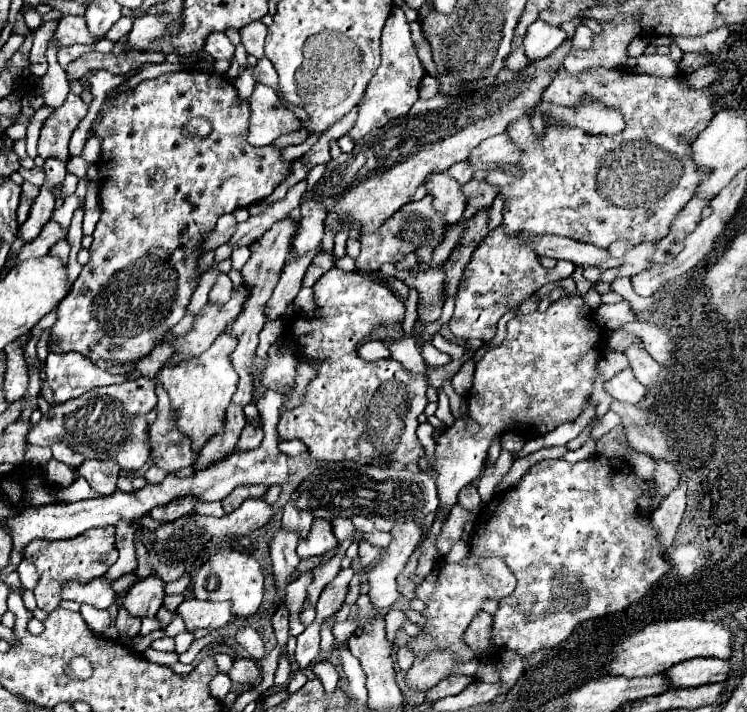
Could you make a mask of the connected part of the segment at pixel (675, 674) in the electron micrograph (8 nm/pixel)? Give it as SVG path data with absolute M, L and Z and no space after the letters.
M693 658L667 670L677 688L695 688L713 682L725 682L731 676L731 662L719 658Z

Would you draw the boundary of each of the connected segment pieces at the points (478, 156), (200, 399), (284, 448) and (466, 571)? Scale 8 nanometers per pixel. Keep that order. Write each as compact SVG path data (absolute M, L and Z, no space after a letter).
M503 132L499 136L493 136L481 142L477 150L471 154L469 162L475 166L475 170L483 170L483 168L493 168L497 164L505 164L505 162L517 162L519 158L521 158L521 148L509 142L507 132Z
M225 330L215 338L211 348L207 348L203 354L181 362L175 362L171 358L157 374L157 378L163 382L165 390L171 396L173 418L179 430L189 438L193 438L195 450L199 450L211 436L223 430L225 412L229 408L233 394L237 392L237 372L229 362L229 354L233 352L235 344L237 340L233 340L231 332Z
M289 440L289 442L279 442L279 450L287 456L297 456L297 454L305 452L307 446L303 446L301 440Z
M469 554L457 564L437 566L431 574L425 576L425 580L415 592L417 598L425 602L423 616L427 618L421 638L415 636L409 640L415 658L423 658L431 650L449 648L459 656L461 662L469 662L475 654L463 642L465 628L469 626L473 616L483 610L483 602L499 602L501 598L513 594L515 586L517 582L513 578L513 572L505 566L505 562L501 562L501 558L475 558L473 554Z

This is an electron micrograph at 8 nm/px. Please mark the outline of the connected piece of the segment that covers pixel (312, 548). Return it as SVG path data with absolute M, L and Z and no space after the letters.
M315 518L309 536L297 546L296 552L299 554L299 558L313 558L313 556L321 556L335 544L337 544L337 540L335 540L327 520Z

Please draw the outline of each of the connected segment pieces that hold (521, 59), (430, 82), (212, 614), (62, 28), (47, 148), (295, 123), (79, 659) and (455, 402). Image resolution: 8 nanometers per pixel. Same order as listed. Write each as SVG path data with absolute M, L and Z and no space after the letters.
M515 46L515 48L511 50L511 54L509 54L507 60L505 60L505 66L507 66L509 70L515 70L515 72L519 72L519 70L523 70L523 68L527 66L527 58L525 58L525 52L523 52L521 46Z
M425 72L425 75L419 84L419 97L425 99L433 97L437 94L438 89L438 81Z
M189 598L185 600L177 612L179 616L185 620L187 630L195 630L195 628L221 628L225 626L233 614L231 614L229 602L205 602L205 600L197 600L197 598Z
M63 16L59 20L59 26L55 30L55 36L59 38L61 46L71 46L71 44L93 44L99 38L93 38L93 34L89 34L89 28L85 26L85 18L83 16Z
M69 92L63 106L53 110L53 114L45 120L41 128L41 138L37 146L39 156L57 158L63 162L69 160L69 138L85 114L87 104L79 96Z
M257 84L251 94L251 120L249 144L267 146L283 134L299 130L301 122L289 112L273 92L273 88Z
M75 656L65 670L67 670L67 674L71 678L77 678L77 680L85 680L85 678L89 678L93 674L91 662L87 662L85 656Z
M449 380L443 382L443 391L449 398L450 409L454 418L464 418L467 412L467 404L461 396L455 393Z

